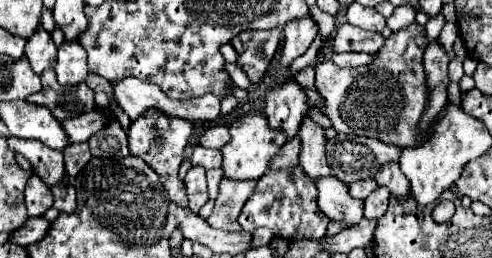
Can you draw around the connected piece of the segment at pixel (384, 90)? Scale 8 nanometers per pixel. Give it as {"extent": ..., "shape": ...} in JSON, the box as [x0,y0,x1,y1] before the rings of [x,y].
{"extent":[315,24,427,148],"shape":[[[411,24],[399,32],[393,32],[385,46],[375,54],[375,60],[363,68],[339,68],[331,60],[321,60],[315,64],[315,88],[325,102],[325,114],[331,120],[333,128],[341,134],[371,136],[385,144],[395,144],[401,148],[417,146],[423,138],[417,136],[417,122],[427,106],[427,86],[423,72],[423,48],[427,48],[423,26]]]}

